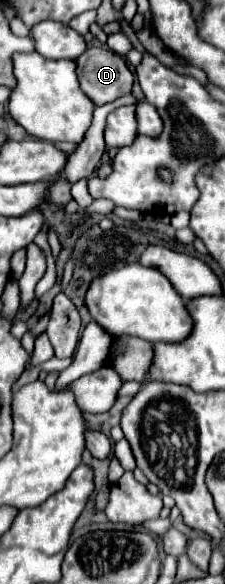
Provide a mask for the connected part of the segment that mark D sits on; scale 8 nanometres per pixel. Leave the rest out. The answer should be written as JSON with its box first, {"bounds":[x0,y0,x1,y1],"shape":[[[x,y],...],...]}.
{"bounds":[77,48,133,106],"shape":[[[87,48],[87,52],[77,58],[77,76],[81,82],[81,90],[97,106],[113,102],[115,98],[121,98],[125,94],[131,94],[133,88],[133,72],[129,70],[125,58],[111,52],[109,48]]]}

